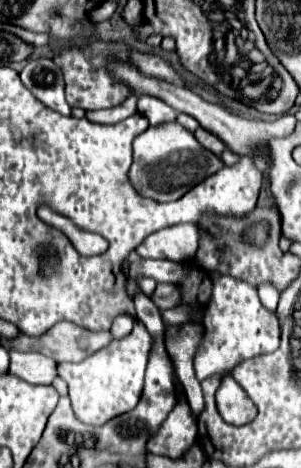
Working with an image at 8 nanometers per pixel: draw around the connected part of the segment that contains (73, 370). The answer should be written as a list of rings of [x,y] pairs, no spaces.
[[[131,331],[127,337],[111,341],[107,347],[89,355],[81,363],[57,365],[57,375],[69,385],[69,399],[77,419],[89,425],[103,425],[111,417],[135,409],[143,391],[149,351],[151,335]]]

